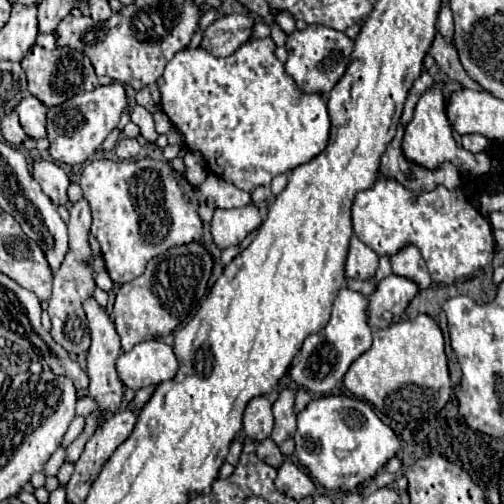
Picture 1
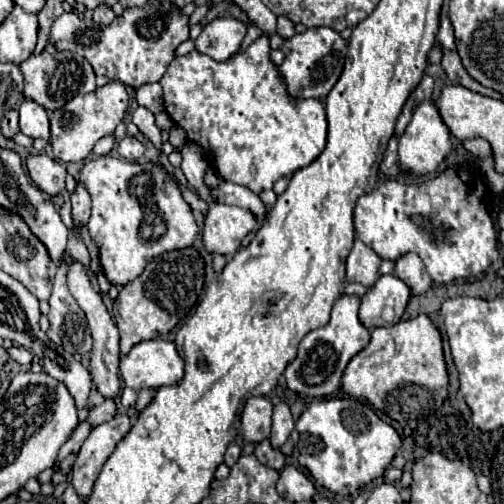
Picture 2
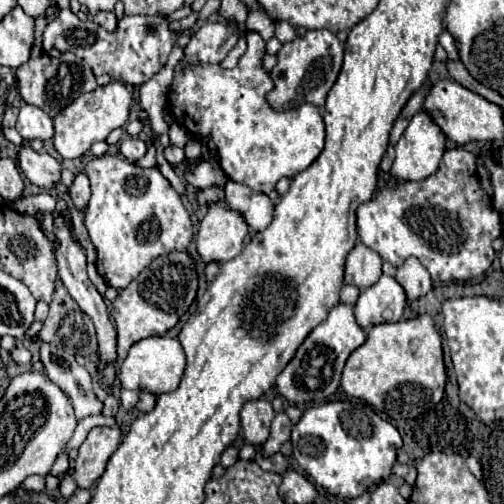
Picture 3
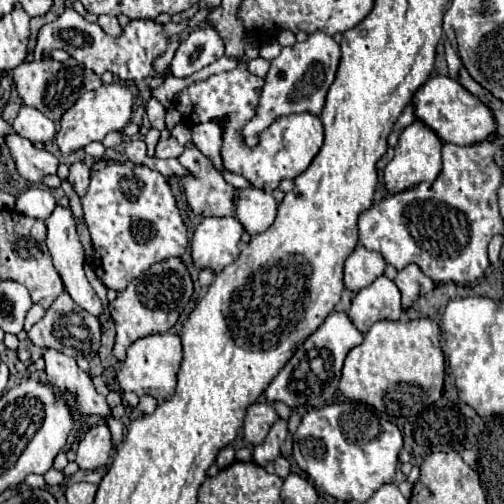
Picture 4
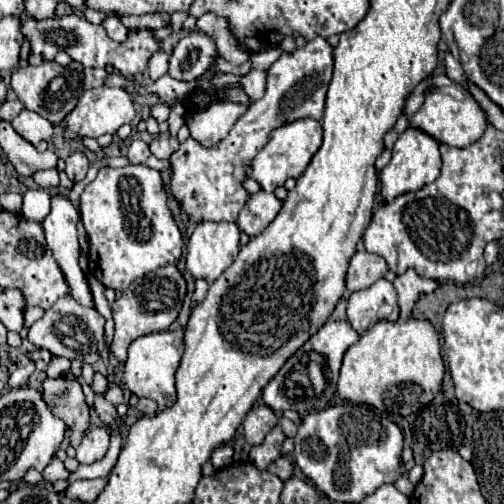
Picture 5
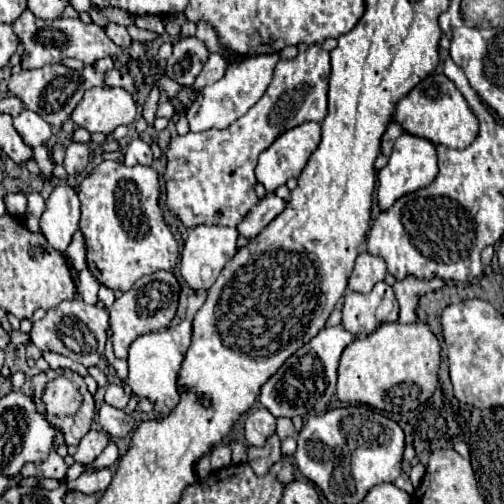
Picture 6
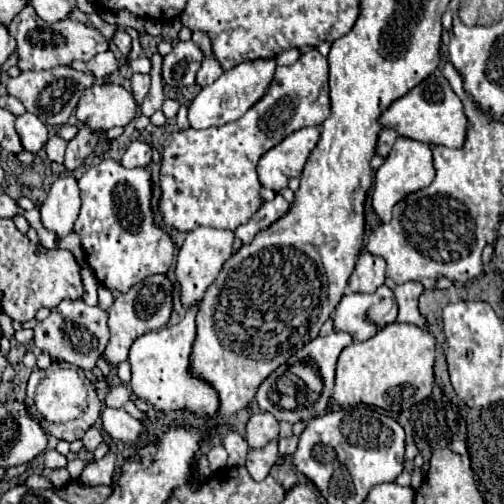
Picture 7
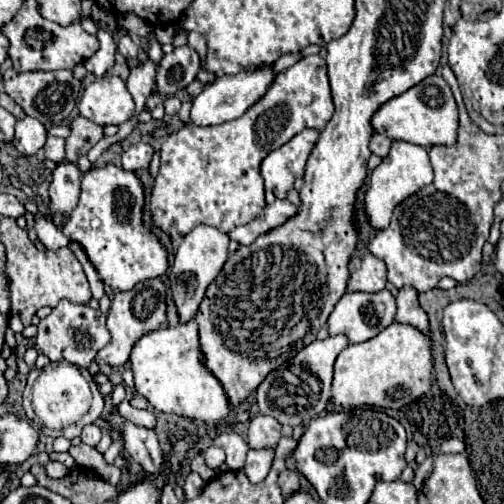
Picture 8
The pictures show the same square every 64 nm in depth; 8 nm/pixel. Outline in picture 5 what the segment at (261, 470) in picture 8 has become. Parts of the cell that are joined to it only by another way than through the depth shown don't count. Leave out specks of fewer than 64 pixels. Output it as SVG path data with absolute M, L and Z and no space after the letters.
M276 426L266 440L260 446L254 446L248 454L250 462L258 468L258 470L266 470L268 464L272 464L274 460L278 460L282 456L282 442L284 442L284 434L282 430Z

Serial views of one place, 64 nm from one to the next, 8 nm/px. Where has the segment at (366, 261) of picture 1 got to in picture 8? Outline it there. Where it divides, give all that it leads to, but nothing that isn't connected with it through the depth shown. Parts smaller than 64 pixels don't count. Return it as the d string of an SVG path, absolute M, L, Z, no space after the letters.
M370 252L362 258L362 266L350 276L350 292L380 292L386 286L386 264Z

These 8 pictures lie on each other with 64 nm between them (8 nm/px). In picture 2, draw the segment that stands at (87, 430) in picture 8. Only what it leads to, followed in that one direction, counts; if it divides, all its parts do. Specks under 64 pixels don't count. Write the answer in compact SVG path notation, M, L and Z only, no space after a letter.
M116 414L110 422L96 426L86 442L82 444L78 458L70 472L70 482L74 484L80 498L88 498L96 476L102 472L104 462L116 450L118 442L128 434L130 418L126 414Z

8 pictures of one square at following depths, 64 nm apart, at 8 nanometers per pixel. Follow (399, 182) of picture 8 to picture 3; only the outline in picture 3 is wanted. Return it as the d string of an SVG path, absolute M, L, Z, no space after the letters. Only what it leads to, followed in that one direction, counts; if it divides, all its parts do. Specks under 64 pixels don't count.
M422 110L420 114L416 114L408 128L404 130L404 134L400 136L398 144L396 144L396 158L392 162L390 174L396 180L426 180L428 176L432 176L442 160L442 154L446 150L446 136L442 134L442 130L432 122L432 118Z

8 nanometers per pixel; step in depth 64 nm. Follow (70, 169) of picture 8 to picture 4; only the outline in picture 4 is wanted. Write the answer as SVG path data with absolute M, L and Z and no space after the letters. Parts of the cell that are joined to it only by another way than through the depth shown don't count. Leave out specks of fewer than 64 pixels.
M58 206L54 208L54 212L50 214L50 218L46 220L46 228L48 228L48 250L52 254L54 266L58 270L58 274L62 276L62 282L66 286L66 292L72 296L72 300L82 306L84 310L88 310L94 316L100 316L102 312L102 304L100 298L94 294L86 274L84 274L84 250L82 244L78 240L78 232L76 232L76 222L72 216L72 210L68 206Z

